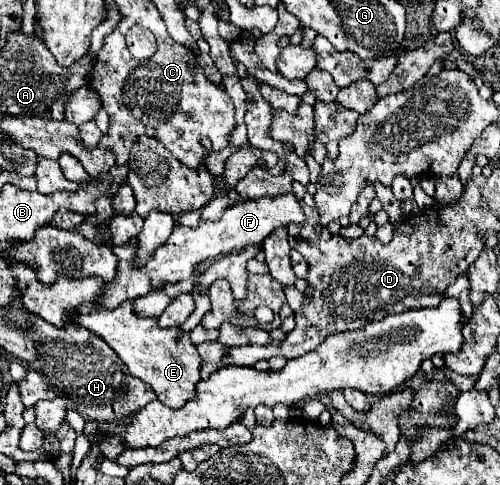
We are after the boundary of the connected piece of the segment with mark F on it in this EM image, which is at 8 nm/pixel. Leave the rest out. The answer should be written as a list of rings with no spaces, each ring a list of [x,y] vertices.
[[[294,194],[284,196],[266,196],[260,200],[242,200],[232,208],[226,208],[218,222],[200,220],[198,228],[176,226],[166,244],[162,244],[156,254],[142,268],[134,268],[132,262],[120,262],[118,274],[110,282],[108,292],[100,298],[96,308],[116,308],[124,300],[134,300],[138,296],[146,296],[154,286],[162,286],[164,282],[180,282],[184,278],[194,276],[196,268],[204,260],[212,260],[218,254],[240,252],[248,244],[260,244],[272,230],[288,226],[288,224],[304,224],[304,210],[300,200]]]

